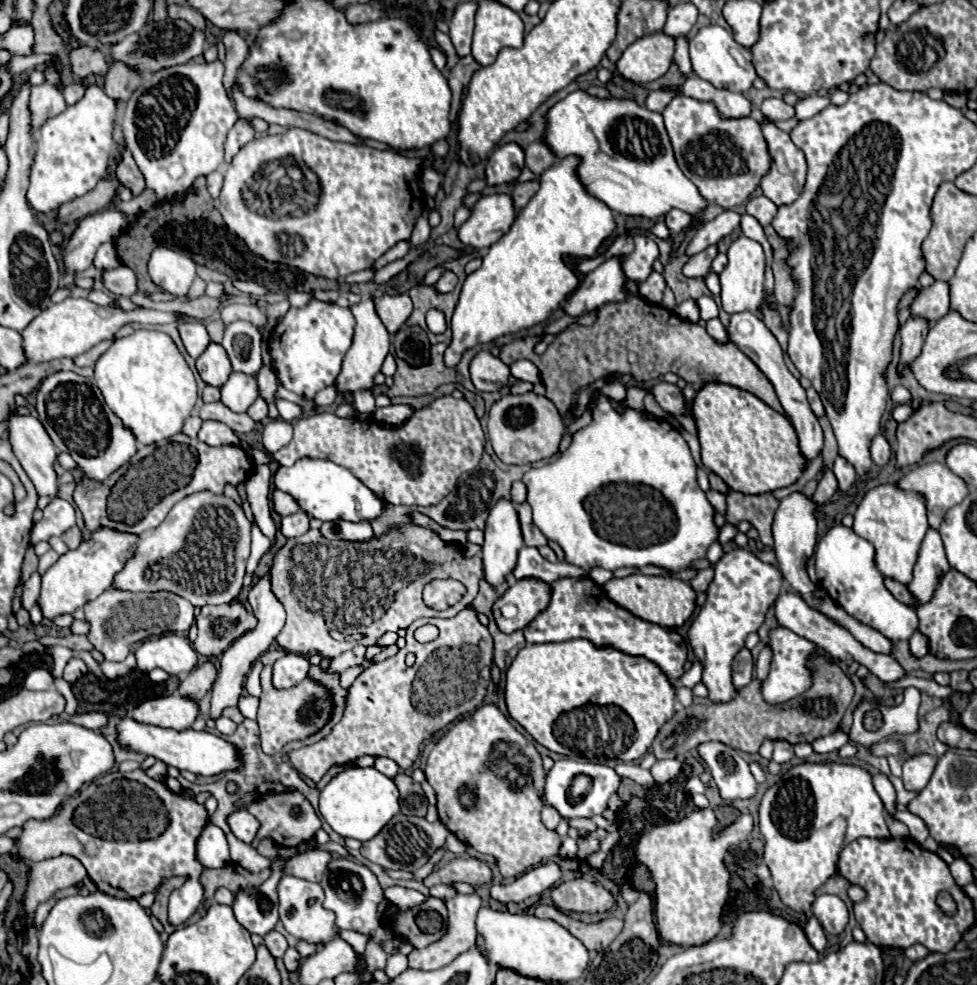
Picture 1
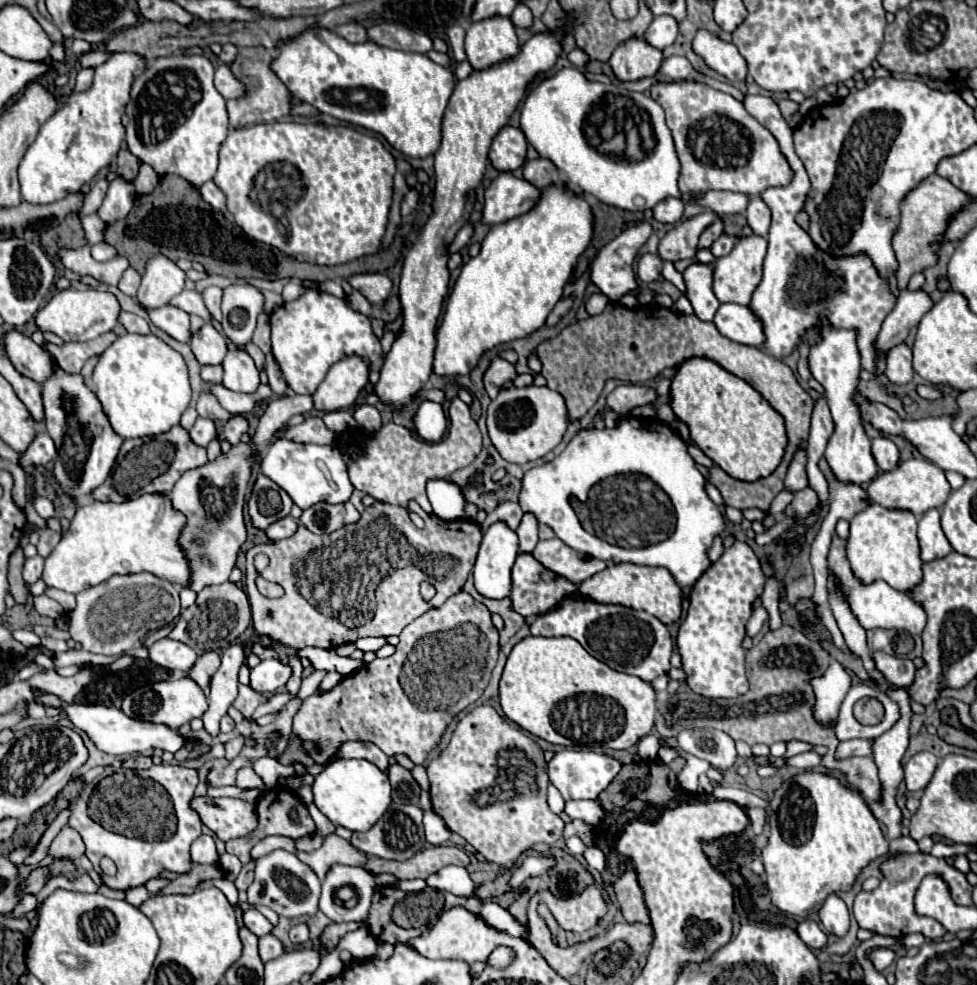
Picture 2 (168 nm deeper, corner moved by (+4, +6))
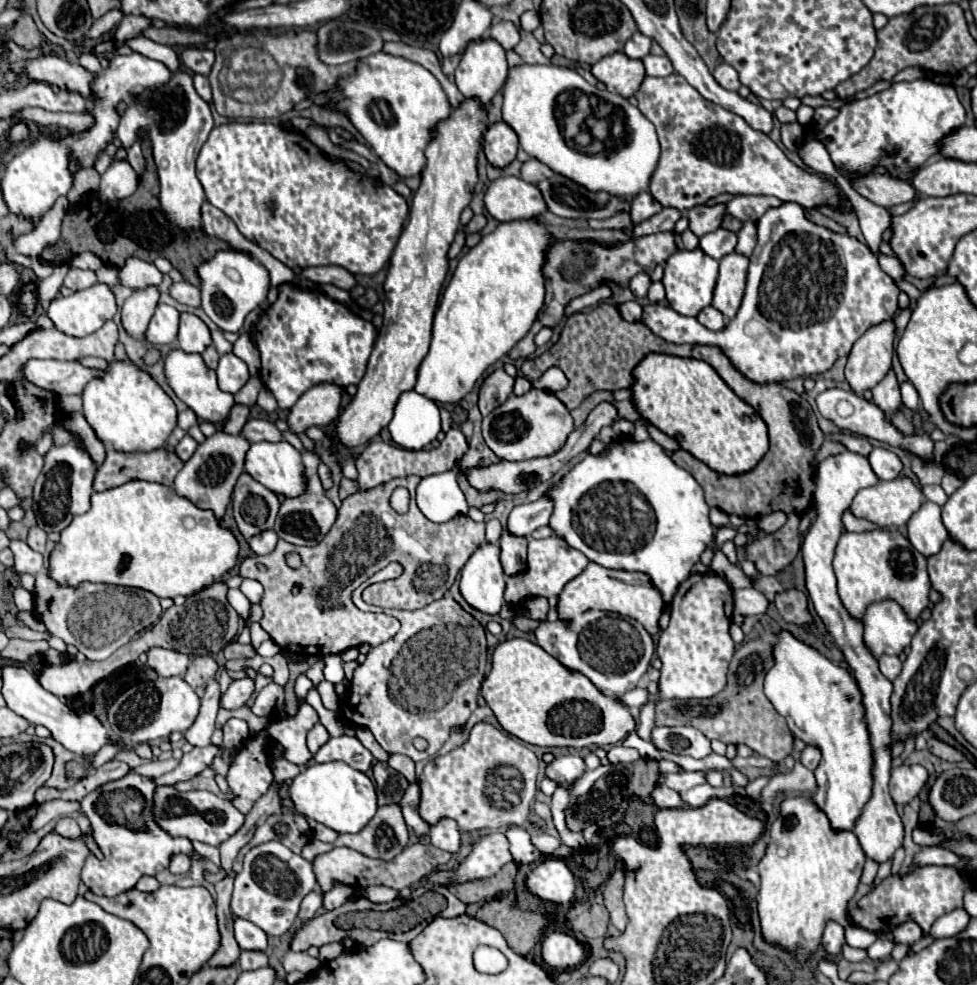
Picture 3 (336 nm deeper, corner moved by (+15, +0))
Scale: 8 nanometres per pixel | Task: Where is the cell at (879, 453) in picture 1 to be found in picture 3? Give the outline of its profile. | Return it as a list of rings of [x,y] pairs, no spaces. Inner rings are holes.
[[[877,447],[877,449],[871,451],[869,463],[871,463],[875,475],[877,475],[879,479],[885,479],[885,481],[897,479],[897,477],[901,475],[901,471],[903,471],[901,459],[899,459],[893,451],[881,449],[881,447]]]

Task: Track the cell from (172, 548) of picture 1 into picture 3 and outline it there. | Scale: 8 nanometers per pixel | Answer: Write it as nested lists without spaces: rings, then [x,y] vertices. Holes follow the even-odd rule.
[[[217,431],[197,447],[193,457],[177,473],[173,487],[177,489],[179,495],[191,499],[197,507],[213,509],[217,517],[223,517],[231,501],[231,493],[237,483],[237,477],[243,473],[243,461],[245,461],[247,449],[249,449],[249,443],[245,439],[229,439],[227,433]]]

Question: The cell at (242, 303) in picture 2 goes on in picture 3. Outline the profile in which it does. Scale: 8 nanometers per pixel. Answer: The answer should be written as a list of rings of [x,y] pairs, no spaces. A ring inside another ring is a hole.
[[[235,249],[217,251],[209,261],[199,265],[197,273],[201,279],[201,309],[215,325],[229,333],[239,333],[243,319],[265,301],[269,291],[269,271],[247,253]]]

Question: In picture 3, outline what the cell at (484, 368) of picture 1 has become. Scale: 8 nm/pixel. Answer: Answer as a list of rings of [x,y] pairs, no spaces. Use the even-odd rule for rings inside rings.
[[[503,369],[493,371],[481,385],[479,393],[479,411],[481,415],[489,415],[497,405],[505,403],[507,397],[513,393],[513,383],[515,379],[509,377]]]

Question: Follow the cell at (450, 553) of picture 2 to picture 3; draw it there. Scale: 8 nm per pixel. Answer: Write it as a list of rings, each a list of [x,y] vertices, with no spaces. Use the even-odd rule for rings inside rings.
[[[401,477],[349,495],[337,509],[335,525],[317,547],[303,549],[287,541],[279,541],[273,553],[265,557],[255,555],[241,563],[241,577],[257,579],[265,587],[261,601],[265,615],[261,619],[261,627],[279,647],[297,655],[325,657],[363,643],[375,647],[391,639],[399,631],[397,619],[363,613],[351,601],[351,591],[367,577],[389,565],[389,561],[399,561],[407,577],[411,577],[411,583],[417,583],[421,607],[445,595],[467,559],[485,543],[485,523],[475,523],[467,515],[457,515],[447,523],[429,521],[415,503],[415,489],[419,481],[419,477]],[[397,487],[405,487],[411,493],[411,505],[405,515],[399,515],[389,505],[389,497]],[[287,553],[301,555],[303,563],[297,573],[293,573],[293,569],[285,563]],[[259,565],[265,565],[267,569],[261,571]],[[305,573],[309,573],[309,577],[303,577]],[[293,583],[301,583],[303,593],[293,595]]]

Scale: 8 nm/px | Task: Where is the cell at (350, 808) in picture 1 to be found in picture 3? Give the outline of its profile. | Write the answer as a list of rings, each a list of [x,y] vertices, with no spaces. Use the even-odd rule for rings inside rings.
[[[331,761],[321,765],[305,767],[289,785],[289,797],[299,815],[319,821],[337,833],[357,833],[361,831],[377,811],[377,795],[373,781],[345,765],[343,761]]]

